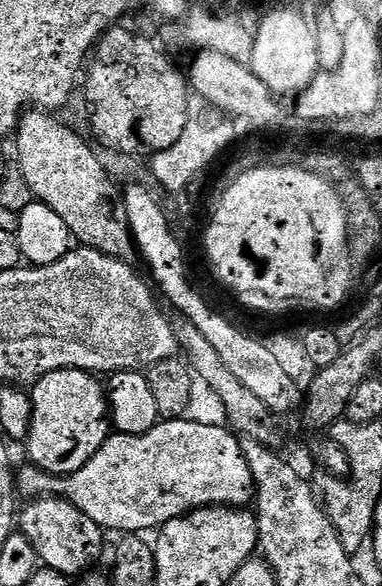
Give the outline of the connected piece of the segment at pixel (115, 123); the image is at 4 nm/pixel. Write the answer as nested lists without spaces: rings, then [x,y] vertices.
[[[114,27],[103,34],[92,50],[91,60],[83,77],[85,101],[89,104],[89,125],[97,136],[96,144],[111,151],[130,153],[138,159],[149,159],[153,154],[167,151],[167,147],[175,147],[175,143],[179,143],[179,135],[183,135],[187,127],[191,89],[186,84],[186,74],[182,70],[180,73],[169,62],[170,54],[156,40],[148,41],[137,33],[128,33],[121,28]]]

